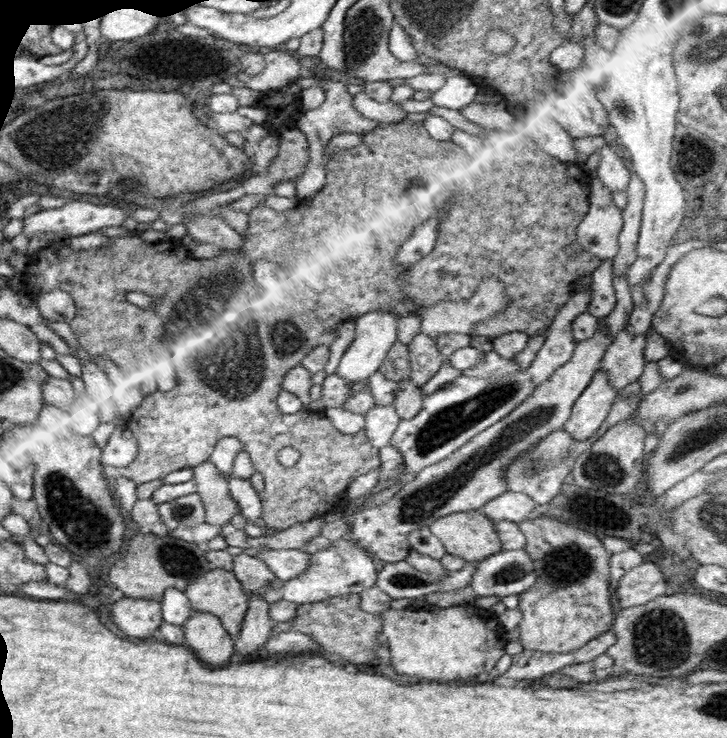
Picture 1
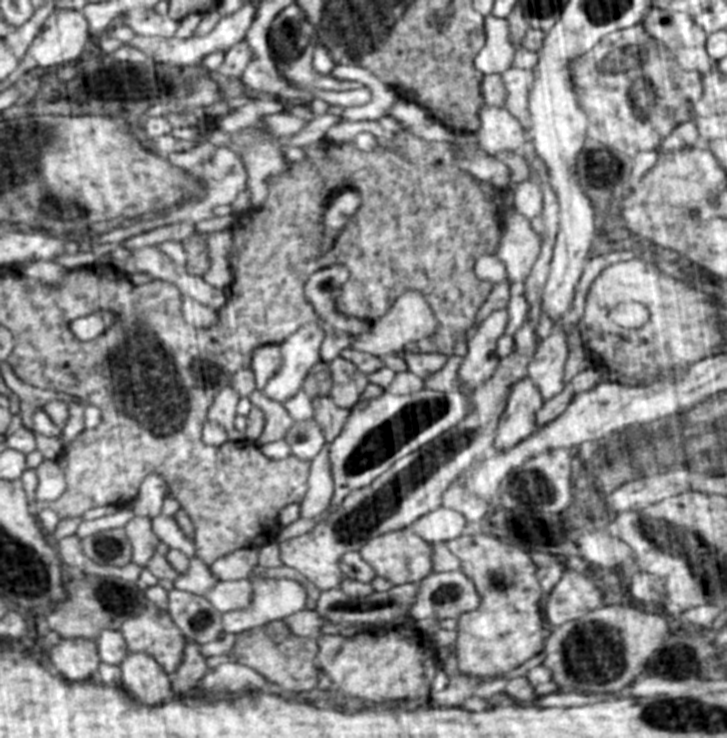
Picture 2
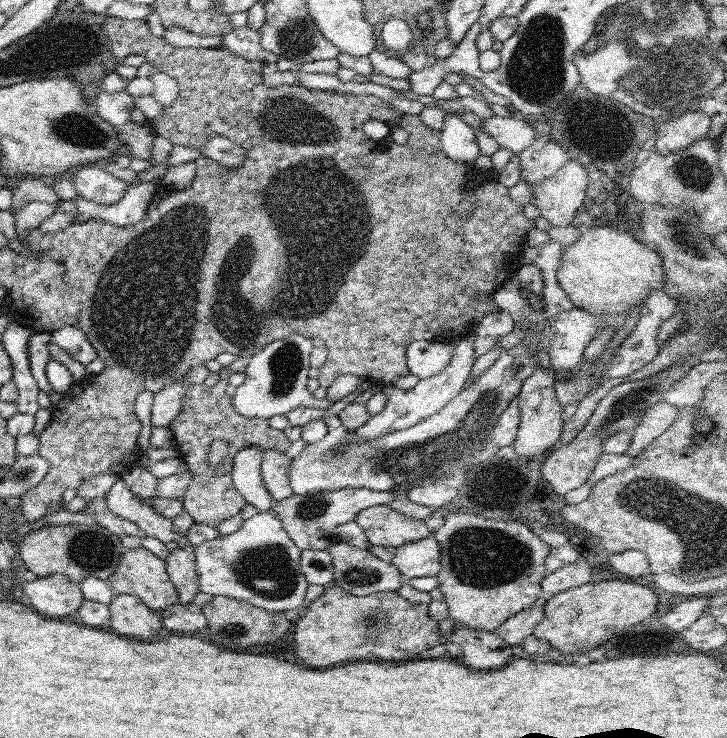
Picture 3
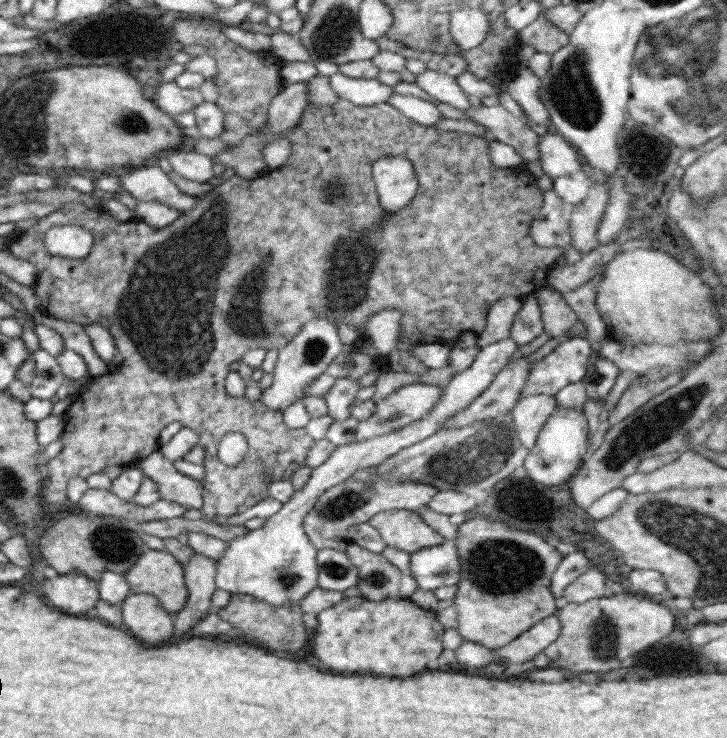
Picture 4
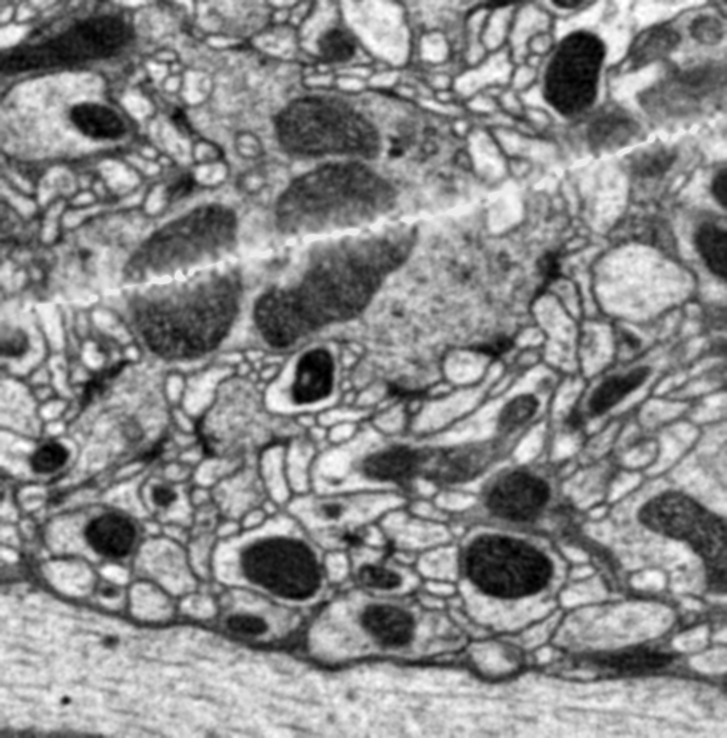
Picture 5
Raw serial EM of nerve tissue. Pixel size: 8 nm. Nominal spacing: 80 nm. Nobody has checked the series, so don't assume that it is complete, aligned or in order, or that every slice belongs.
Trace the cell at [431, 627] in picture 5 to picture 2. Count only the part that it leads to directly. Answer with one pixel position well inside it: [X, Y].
[381, 663]

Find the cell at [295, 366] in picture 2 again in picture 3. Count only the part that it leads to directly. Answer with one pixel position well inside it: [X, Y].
[277, 380]

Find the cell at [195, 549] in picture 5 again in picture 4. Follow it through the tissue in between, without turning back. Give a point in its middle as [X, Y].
[200, 574]

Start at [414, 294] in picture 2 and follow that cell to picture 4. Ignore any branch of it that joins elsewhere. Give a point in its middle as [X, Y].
[383, 328]

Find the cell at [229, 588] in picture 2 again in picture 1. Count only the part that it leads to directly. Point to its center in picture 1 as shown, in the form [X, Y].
[288, 564]

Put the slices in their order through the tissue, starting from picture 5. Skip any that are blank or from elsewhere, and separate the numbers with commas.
5, 3, 4, 1, 2

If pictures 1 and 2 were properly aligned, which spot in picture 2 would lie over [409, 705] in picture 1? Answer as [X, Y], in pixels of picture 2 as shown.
[348, 730]

